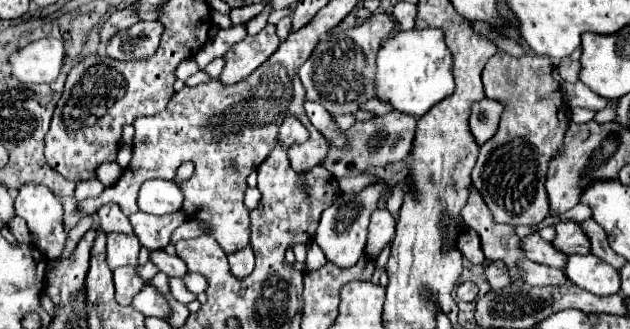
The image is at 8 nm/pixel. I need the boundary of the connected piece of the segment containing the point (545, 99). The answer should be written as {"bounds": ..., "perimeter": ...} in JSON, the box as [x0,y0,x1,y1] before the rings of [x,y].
{"bounds":[472,50,568,228],"perimeter":[[[498,50],[482,70],[486,96],[506,102],[506,110],[498,134],[480,146],[478,162],[472,170],[472,186],[482,194],[494,220],[514,228],[538,224],[550,214],[544,190],[548,160],[558,152],[568,130],[568,106],[550,68],[552,60],[546,56],[526,54],[514,58]]]}

